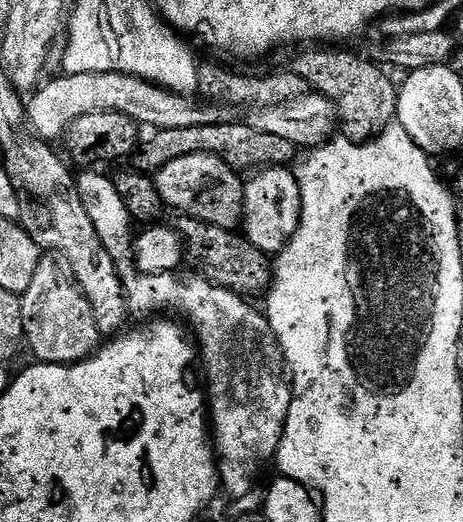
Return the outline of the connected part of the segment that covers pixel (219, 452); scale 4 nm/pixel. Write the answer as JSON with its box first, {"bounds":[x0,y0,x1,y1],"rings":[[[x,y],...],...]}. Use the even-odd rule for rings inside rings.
{"bounds":[76,169,293,499],"rings":[[[85,169],[82,175],[76,176],[77,188],[79,189],[79,197],[83,201],[83,209],[87,209],[87,217],[91,217],[91,225],[95,225],[95,233],[99,233],[99,241],[103,241],[103,245],[107,249],[107,253],[111,253],[114,263],[117,265],[117,270],[121,272],[123,276],[123,282],[125,285],[125,298],[127,300],[127,307],[130,312],[133,311],[137,315],[149,315],[148,317],[156,316],[158,313],[173,313],[169,311],[178,311],[182,315],[180,318],[184,320],[186,324],[191,328],[193,326],[192,334],[197,334],[196,342],[199,344],[199,355],[205,358],[205,375],[209,378],[209,391],[207,387],[207,415],[211,420],[211,442],[215,448],[215,455],[217,458],[217,473],[219,476],[220,486],[223,491],[226,491],[233,499],[241,499],[249,490],[253,487],[253,482],[257,479],[257,474],[265,467],[265,462],[272,460],[277,453],[277,446],[279,441],[283,437],[285,432],[285,422],[287,421],[287,413],[289,412],[289,406],[293,400],[293,389],[290,380],[287,378],[287,368],[285,365],[285,354],[283,349],[279,345],[279,341],[275,337],[275,333],[271,329],[269,320],[265,318],[264,314],[260,310],[257,311],[252,307],[248,298],[239,296],[233,291],[228,291],[225,287],[217,287],[210,279],[204,279],[200,273],[194,273],[192,270],[185,271],[186,269],[178,269],[176,271],[164,271],[158,275],[148,275],[142,271],[135,269],[133,261],[133,248],[135,246],[135,220],[127,213],[127,205],[123,205],[123,197],[119,197],[119,189],[115,189],[112,178],[107,174],[104,175],[104,170],[101,169]]]}

